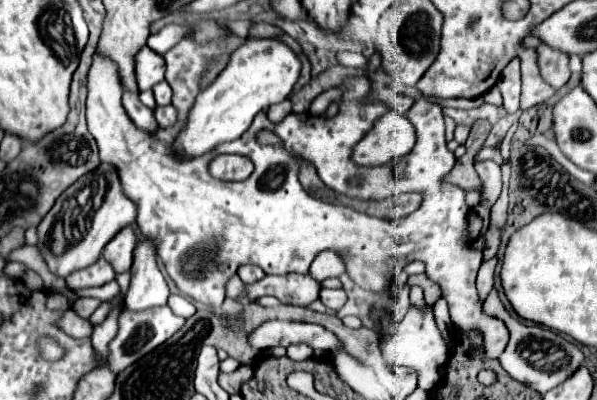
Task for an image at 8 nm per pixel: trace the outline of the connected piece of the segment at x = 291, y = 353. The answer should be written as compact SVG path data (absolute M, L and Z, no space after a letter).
M290 345L286 351L286 357L290 357L292 361L304 361L314 357L314 351L308 345Z

